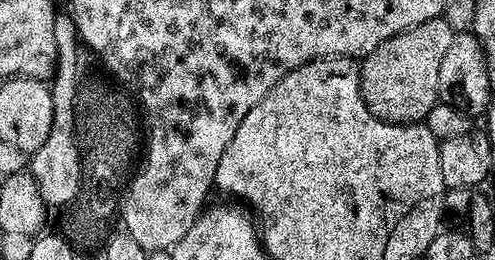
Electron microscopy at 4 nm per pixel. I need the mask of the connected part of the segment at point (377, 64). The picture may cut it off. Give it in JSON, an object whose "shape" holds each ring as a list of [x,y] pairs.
{"shape":[[[447,18],[422,21],[378,45],[369,55],[363,56],[360,63],[360,92],[374,117],[385,119],[387,123],[418,123],[427,120],[430,109],[440,97],[438,72],[442,69],[442,57],[446,49],[455,41],[457,32],[447,23]]]}

